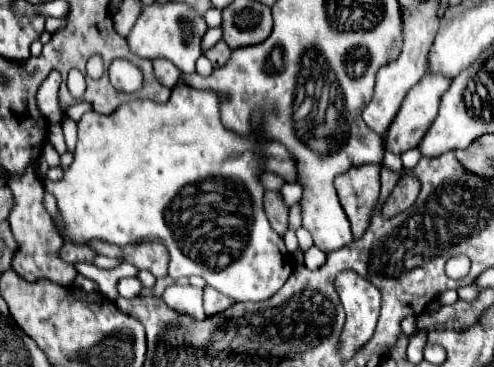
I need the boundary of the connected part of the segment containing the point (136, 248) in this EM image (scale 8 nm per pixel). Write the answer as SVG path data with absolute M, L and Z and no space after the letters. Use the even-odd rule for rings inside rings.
M90 242L90 246L104 256L122 256L140 270L150 270L156 278L166 276L168 252L160 242L138 242L128 246L112 246L104 242Z

